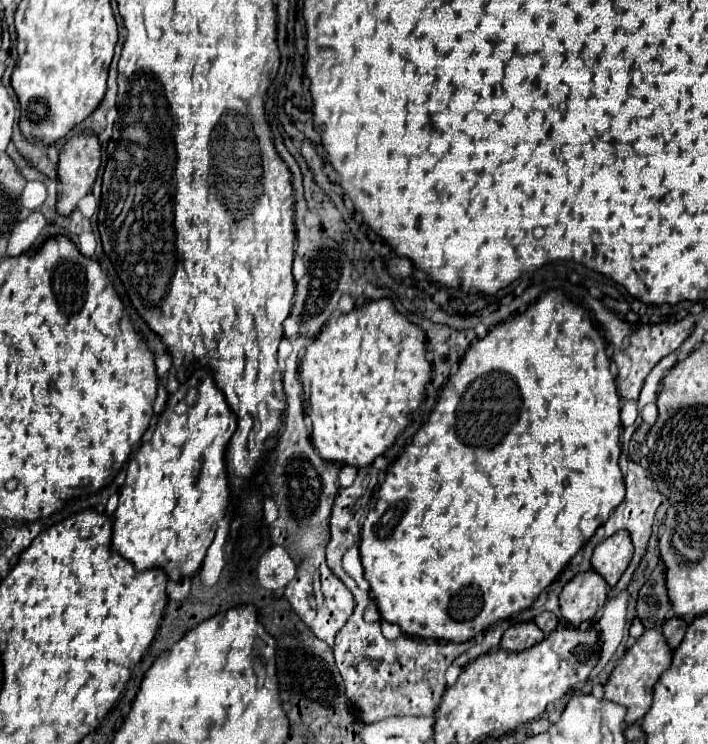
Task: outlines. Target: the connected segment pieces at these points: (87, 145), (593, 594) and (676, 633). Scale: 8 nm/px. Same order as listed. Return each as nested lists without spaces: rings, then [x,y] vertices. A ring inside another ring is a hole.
[[[78,133],[64,143],[58,163],[58,179],[62,181],[62,195],[58,199],[60,215],[72,213],[78,201],[92,191],[100,161],[100,141],[96,135]]]
[[[596,571],[574,575],[560,593],[562,617],[572,625],[582,625],[594,617],[608,597],[608,585]]]
[[[672,617],[672,619],[666,619],[666,621],[664,621],[662,631],[664,631],[664,635],[666,635],[666,639],[668,639],[668,645],[670,645],[672,649],[676,649],[676,647],[680,645],[686,629],[688,629],[688,623],[686,623],[682,617]]]

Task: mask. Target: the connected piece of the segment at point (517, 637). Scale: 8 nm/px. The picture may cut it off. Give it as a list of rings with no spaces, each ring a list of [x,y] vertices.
[[[522,621],[504,631],[500,645],[508,651],[524,651],[524,649],[536,645],[542,637],[544,637],[544,633],[536,627],[534,621]]]

